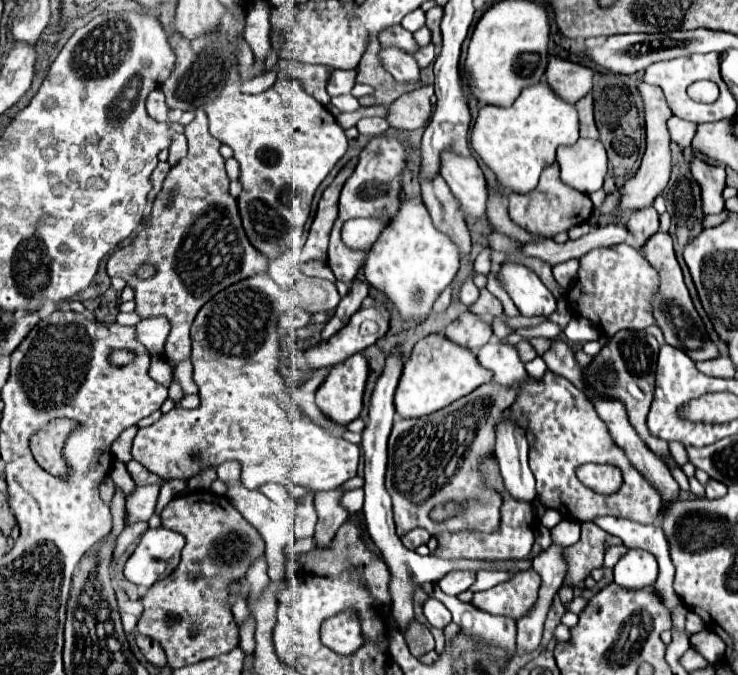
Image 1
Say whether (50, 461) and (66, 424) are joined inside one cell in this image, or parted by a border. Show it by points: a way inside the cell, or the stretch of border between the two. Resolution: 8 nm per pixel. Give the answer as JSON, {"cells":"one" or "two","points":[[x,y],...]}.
{"cells":"one","points":[[49,446]]}

